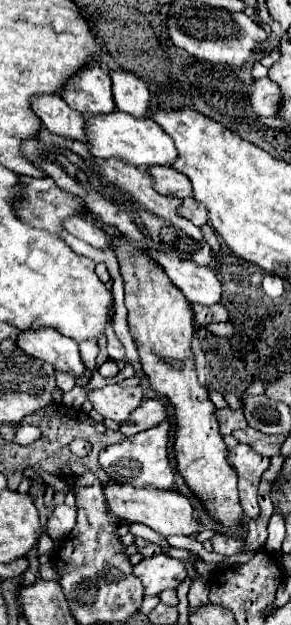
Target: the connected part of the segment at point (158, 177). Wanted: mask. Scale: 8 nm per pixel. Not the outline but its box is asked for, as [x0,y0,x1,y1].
[150,166,192,198]

